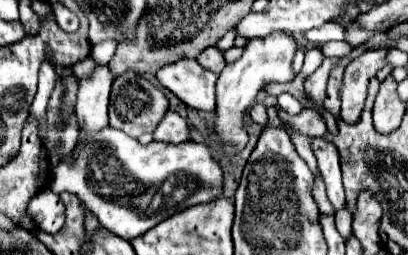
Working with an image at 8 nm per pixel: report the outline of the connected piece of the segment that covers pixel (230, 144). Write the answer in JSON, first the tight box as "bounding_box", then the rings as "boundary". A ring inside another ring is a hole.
{"bounding_box":[216,32,296,150],"boundary":[[[276,32],[268,34],[266,38],[252,38],[244,46],[244,54],[232,62],[226,64],[226,68],[220,72],[218,86],[216,86],[216,130],[220,134],[220,142],[228,150],[242,150],[248,142],[246,130],[242,126],[242,114],[246,108],[250,108],[256,102],[256,94],[262,86],[272,82],[288,84],[296,78],[292,60],[296,54],[296,40],[290,32]]]}

